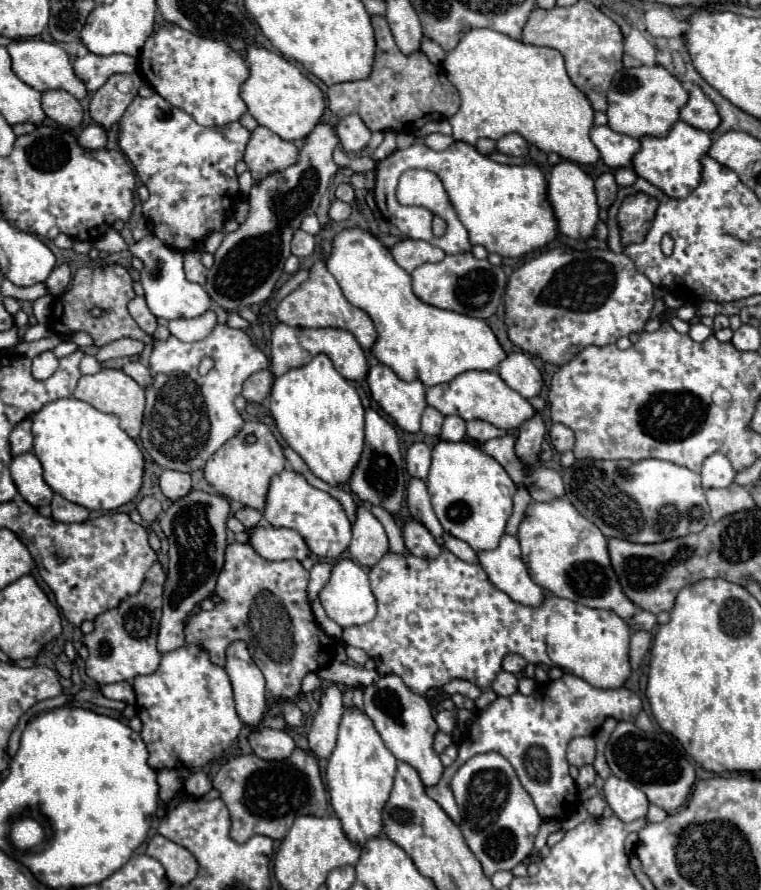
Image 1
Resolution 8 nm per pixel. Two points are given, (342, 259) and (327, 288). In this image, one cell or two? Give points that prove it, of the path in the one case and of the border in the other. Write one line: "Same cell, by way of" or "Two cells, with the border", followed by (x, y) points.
Two cells, with the border (332, 242), (332, 250), (326, 259), (327, 270), (337, 280), (337, 284), (341, 287), (345, 298), (353, 306), (366, 312), (372, 320)

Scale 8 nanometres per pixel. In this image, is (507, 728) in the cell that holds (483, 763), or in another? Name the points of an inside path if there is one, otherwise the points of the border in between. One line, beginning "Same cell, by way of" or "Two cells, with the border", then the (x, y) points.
Two cells, with the border (451, 786), (453, 776), (467, 760), (470, 760), (477, 754), (489, 752), (498, 752), (501, 756), (508, 758), (520, 781)

